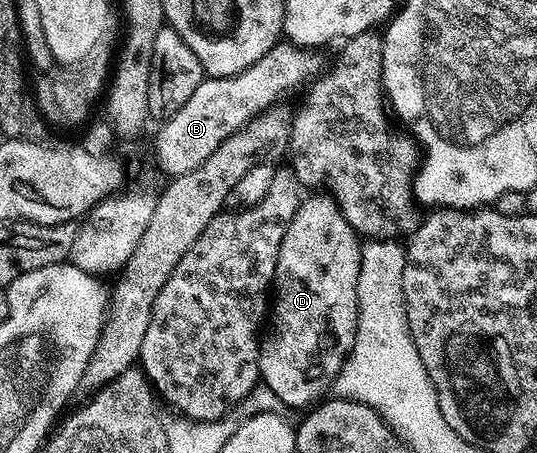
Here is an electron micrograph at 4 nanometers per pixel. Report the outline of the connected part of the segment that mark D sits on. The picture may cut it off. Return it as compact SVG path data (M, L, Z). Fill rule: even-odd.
M306 197L302 201L279 248L275 293L271 298L273 334L264 335L257 363L261 369L260 381L263 386L265 382L266 388L285 406L312 407L326 393L324 390L334 385L337 373L353 351L353 341L357 335L357 285L363 242L341 214L336 197L328 197Z

